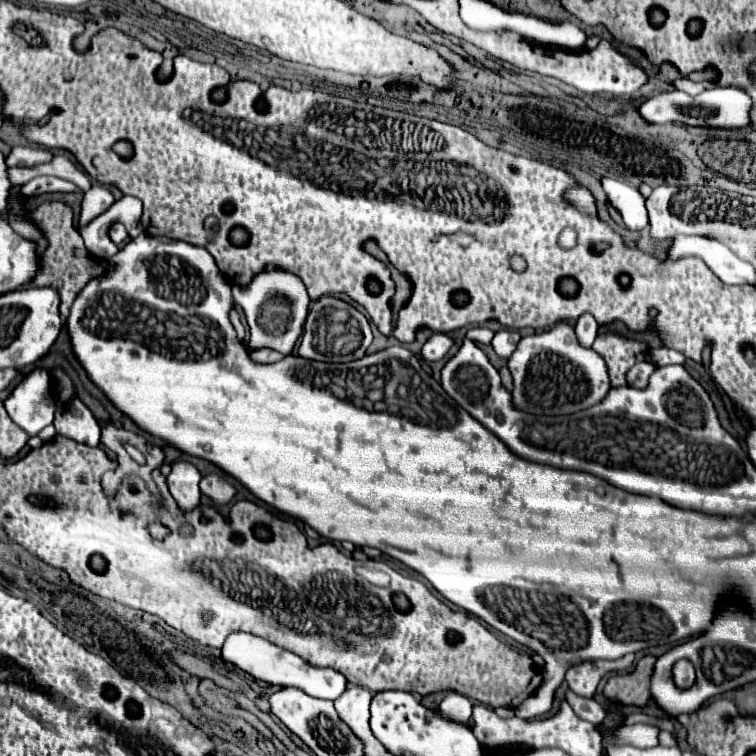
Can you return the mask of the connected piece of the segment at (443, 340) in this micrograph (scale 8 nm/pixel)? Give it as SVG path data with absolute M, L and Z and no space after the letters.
M432 334L430 340L422 348L422 356L426 360L440 360L448 352L450 346L452 346L452 340L448 336L444 336L444 334Z

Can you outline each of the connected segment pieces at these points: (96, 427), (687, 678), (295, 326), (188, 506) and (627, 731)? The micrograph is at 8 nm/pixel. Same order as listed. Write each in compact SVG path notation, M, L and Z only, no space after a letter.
M74 398L68 406L56 404L56 432L60 436L72 438L76 442L97 447L101 439L101 427L92 414L88 414L86 406L80 402L80 398Z
M680 660L674 670L674 684L678 688L690 688L694 684L694 666L688 662L688 660Z
M268 264L250 280L248 286L232 286L232 296L234 304L238 304L244 310L246 322L250 326L250 350L270 348L284 356L288 356L294 350L294 344L302 334L302 324L306 320L310 304L304 282L296 274Z
M174 462L172 472L168 474L168 490L176 504L182 510L192 510L196 504L200 504L200 472L190 462Z
M634 724L634 726L622 726L616 736L622 744L632 744L638 748L652 748L658 746L658 734L660 728L652 724Z

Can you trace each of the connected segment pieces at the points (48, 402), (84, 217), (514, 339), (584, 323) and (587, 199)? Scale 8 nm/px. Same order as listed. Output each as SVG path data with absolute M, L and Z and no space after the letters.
M34 368L4 400L8 416L30 436L54 420L54 400L50 396L48 370Z
M94 184L88 192L84 192L84 200L82 200L82 214L80 214L80 226L88 224L92 218L100 216L102 212L106 212L114 202L114 196L108 188L104 188L102 184Z
M500 330L496 332L492 346L500 358L508 358L516 350L518 342L520 342L520 334L516 330Z
M582 314L582 318L578 318L574 330L576 330L576 338L578 338L580 346L590 348L594 344L594 340L596 340L598 324L596 324L596 320L590 314Z
M576 186L572 190L566 192L566 198L584 214L596 214L596 204L594 204L594 196L588 188L584 186Z

